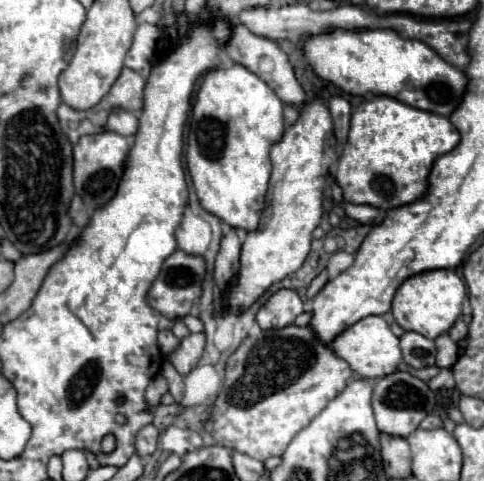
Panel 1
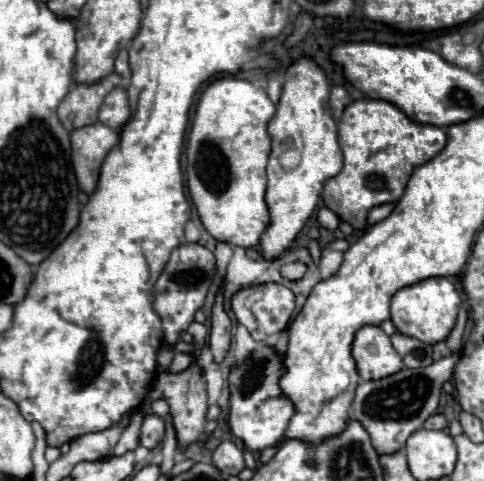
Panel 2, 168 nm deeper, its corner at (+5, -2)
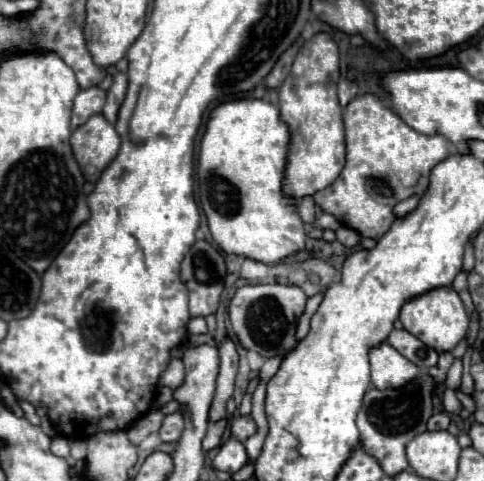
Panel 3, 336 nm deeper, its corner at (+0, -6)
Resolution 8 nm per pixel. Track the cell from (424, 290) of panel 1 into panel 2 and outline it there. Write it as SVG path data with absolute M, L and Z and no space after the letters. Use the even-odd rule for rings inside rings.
M426 278L418 284L398 290L392 296L392 322L398 332L418 338L426 344L436 344L448 338L450 330L456 324L458 308L460 308L460 294L454 282L450 282L448 278Z

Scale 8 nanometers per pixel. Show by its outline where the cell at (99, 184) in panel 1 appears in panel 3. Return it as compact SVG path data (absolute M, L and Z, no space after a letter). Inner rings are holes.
M95 114L71 134L71 148L75 160L87 182L95 184L105 166L115 158L121 146L121 138L113 124L109 124L101 114Z

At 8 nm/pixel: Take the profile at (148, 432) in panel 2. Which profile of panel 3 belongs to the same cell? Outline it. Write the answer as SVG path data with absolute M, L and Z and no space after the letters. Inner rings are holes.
M181 412L169 414L169 416L165 416L165 420L163 420L163 424L161 424L159 438L161 438L163 442L177 442L179 436L181 436L181 430L183 430Z

